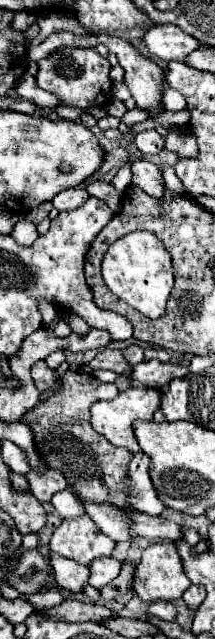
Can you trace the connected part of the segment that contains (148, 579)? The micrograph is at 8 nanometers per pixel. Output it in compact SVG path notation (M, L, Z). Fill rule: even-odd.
M160 541L144 549L132 581L132 589L142 601L174 601L190 585L176 545Z

